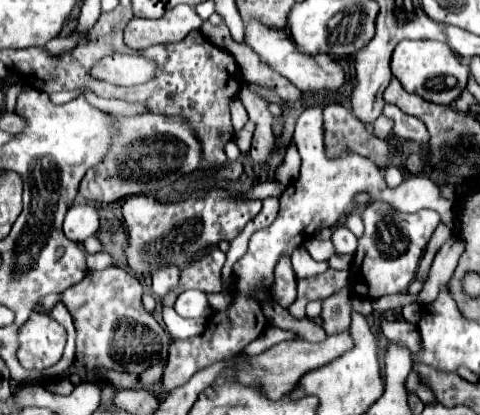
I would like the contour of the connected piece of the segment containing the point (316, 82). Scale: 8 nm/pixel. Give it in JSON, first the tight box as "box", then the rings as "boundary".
{"box":[245,23,345,91],"boundary":[[[247,23],[245,25],[245,45],[249,45],[261,61],[277,71],[279,75],[287,77],[293,85],[297,85],[301,91],[333,91],[339,89],[345,83],[345,73],[341,65],[337,65],[329,55],[303,55],[297,51],[285,29],[273,31],[273,27],[261,27],[261,23]]]}

